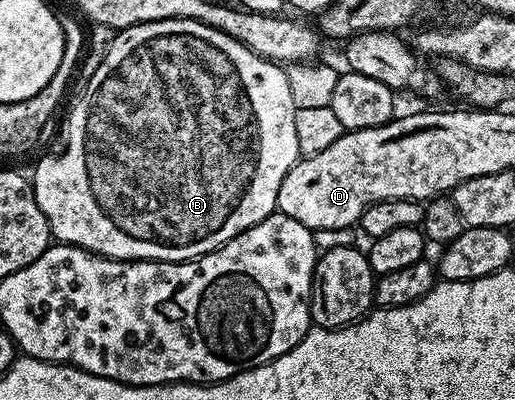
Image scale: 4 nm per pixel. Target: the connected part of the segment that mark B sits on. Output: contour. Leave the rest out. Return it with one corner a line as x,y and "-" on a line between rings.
171,19
170,21
152,21
142,25
132,25
126,29
112,34
113,42
109,45
109,50
105,53
105,58
97,65
97,70
89,77
89,82
85,85
85,90
81,93
81,98
73,105
73,110
69,113
69,142
65,145
65,150
58,157
45,157
37,165
37,170
31,173
31,184
33,194
43,211
43,215
49,224
50,234
62,245
77,245
81,249
86,249
88,253
98,253
100,257
113,257
116,261
192,261
195,257
202,257
205,253
210,253
212,249
218,249
220,245
225,245
235,235
239,235
252,225
258,225
264,217
269,217
277,209
277,192
287,175
287,171
297,164
299,154
297,151
297,140
295,139
295,115
296,107
291,99
291,87
287,83
287,72
278,62
268,61
257,53
252,53
243,43
231,39
231,35
223,35
223,31
215,31
215,27
207,27
198,21
184,21
183,19

